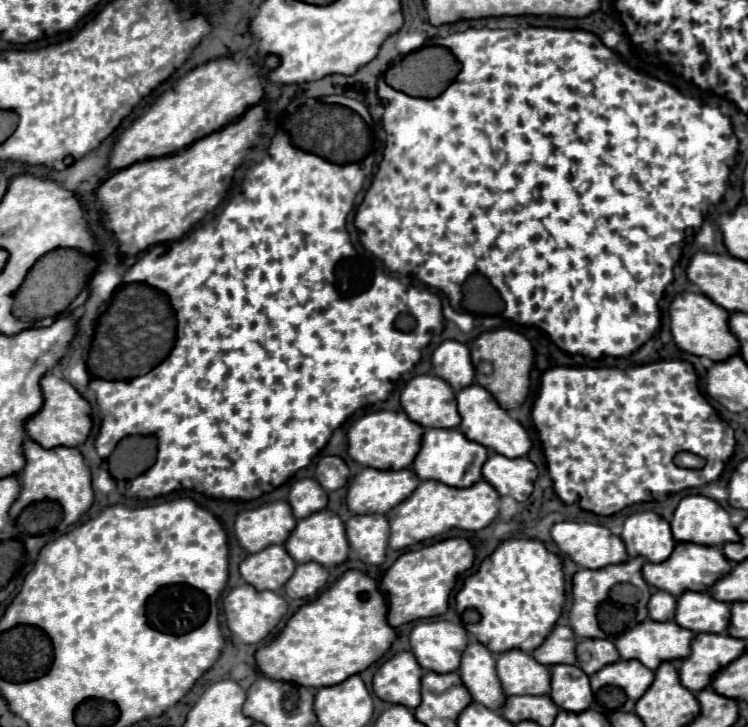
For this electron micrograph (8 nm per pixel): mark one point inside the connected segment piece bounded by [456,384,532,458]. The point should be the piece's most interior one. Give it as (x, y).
(483, 421)

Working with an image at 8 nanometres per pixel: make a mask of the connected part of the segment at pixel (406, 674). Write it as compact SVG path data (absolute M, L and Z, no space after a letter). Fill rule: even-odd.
M398 652L376 670L372 688L384 702L416 708L420 704L420 678L422 668L412 652Z

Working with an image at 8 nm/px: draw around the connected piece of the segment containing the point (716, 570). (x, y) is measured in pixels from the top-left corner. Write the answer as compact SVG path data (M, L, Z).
M676 544L674 552L670 554L668 560L660 562L660 564L652 564L646 562L642 568L642 576L644 580L658 588L658 590L666 590L672 596L680 596L682 592L706 592L716 580L720 580L720 576L726 576L732 570L732 564L724 558L722 550L716 546L700 546L700 544Z

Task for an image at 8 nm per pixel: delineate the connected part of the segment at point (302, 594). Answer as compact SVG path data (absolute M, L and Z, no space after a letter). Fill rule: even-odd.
M316 562L298 564L284 590L290 598L314 598L328 582L328 570Z

